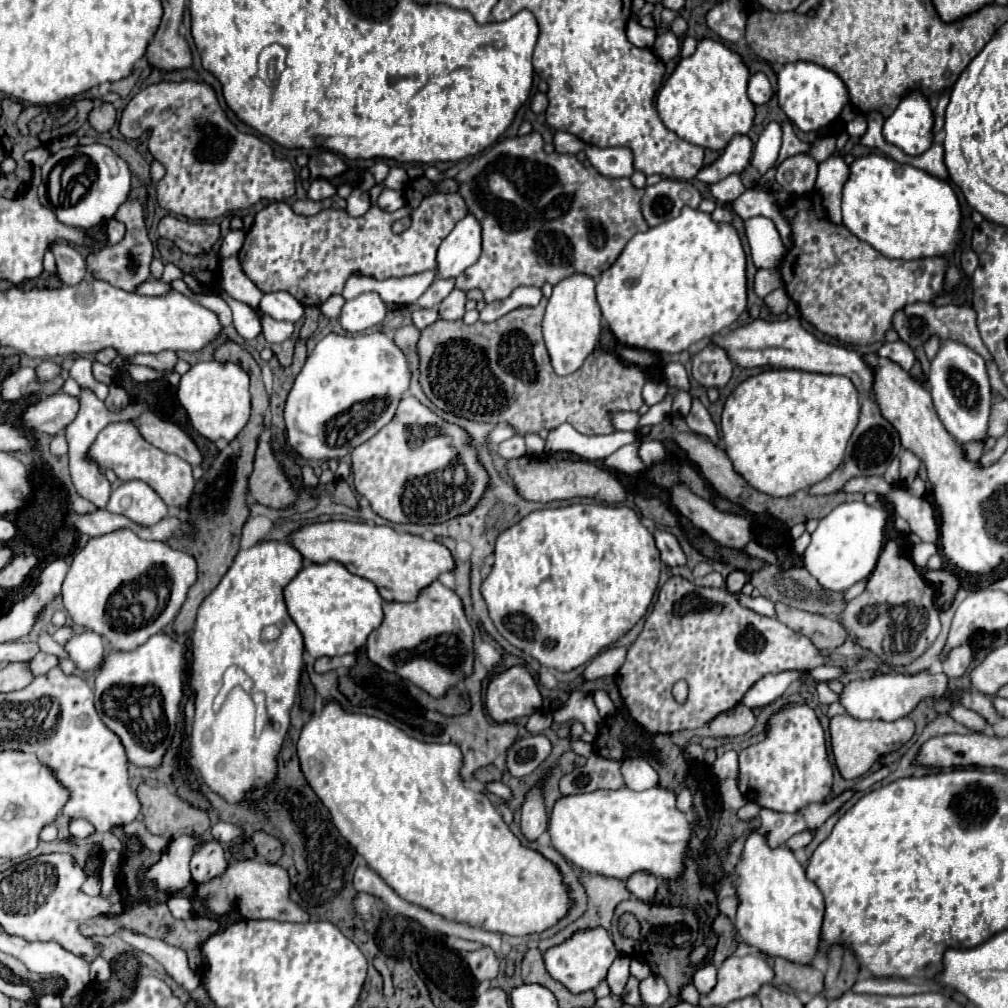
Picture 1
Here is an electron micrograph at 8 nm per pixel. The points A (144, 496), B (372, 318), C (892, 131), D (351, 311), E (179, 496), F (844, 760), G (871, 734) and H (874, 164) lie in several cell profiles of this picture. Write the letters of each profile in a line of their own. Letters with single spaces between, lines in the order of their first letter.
A
B D
C
E
F G
H

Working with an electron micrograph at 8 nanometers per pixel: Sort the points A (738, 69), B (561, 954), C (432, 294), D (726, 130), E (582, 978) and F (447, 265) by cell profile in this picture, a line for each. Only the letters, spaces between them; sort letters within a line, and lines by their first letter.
A D
B E
C
F

